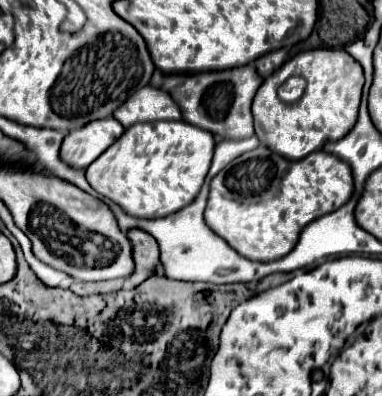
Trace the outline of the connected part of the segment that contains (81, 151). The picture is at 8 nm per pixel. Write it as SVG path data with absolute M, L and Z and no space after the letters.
M115 118L95 120L83 128L71 130L61 144L61 160L73 168L87 168L99 158L125 128Z

